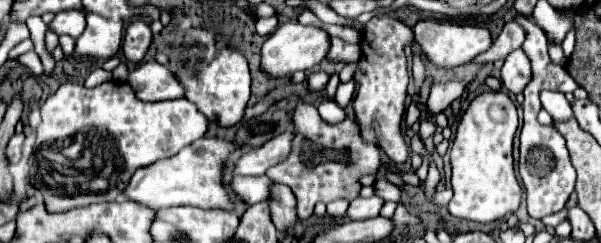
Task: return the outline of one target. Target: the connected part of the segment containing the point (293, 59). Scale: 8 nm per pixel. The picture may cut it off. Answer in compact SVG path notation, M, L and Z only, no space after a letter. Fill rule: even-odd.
M299 22L281 24L261 46L261 64L259 70L271 78L287 78L297 70L309 70L319 64L329 48L329 34L323 28L303 26Z

